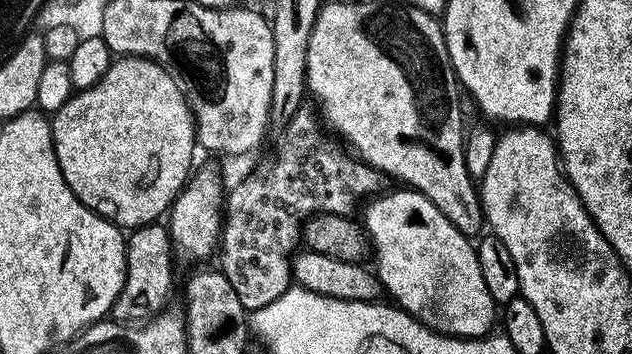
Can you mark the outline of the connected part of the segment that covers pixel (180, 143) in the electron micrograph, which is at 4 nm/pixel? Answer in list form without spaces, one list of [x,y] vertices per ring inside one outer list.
[[[136,55],[115,58],[96,85],[75,90],[70,100],[53,113],[50,128],[56,161],[68,189],[84,206],[120,229],[159,222],[186,186],[195,166],[194,115],[184,93],[180,93],[171,72]]]

